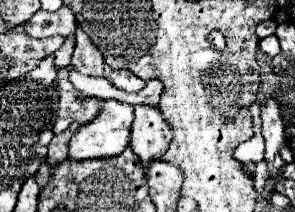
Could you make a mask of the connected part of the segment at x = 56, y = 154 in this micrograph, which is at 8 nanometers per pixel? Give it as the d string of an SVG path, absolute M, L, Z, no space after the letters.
M71 124L65 132L57 134L57 136L51 140L49 152L47 152L47 162L49 162L49 166L51 166L51 172L53 172L53 168L55 168L57 164L61 164L65 158L69 158L69 156L67 156L69 140L71 140L71 136L77 132L79 126L81 126L81 124Z

